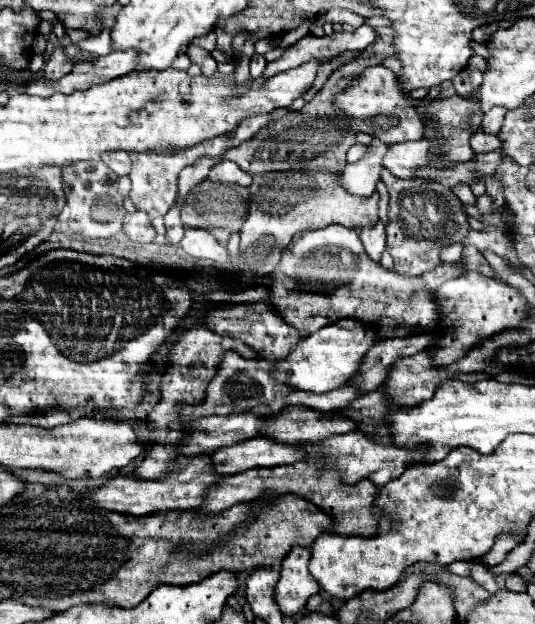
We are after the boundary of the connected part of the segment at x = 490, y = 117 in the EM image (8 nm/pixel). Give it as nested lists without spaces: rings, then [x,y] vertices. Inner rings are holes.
[[[493,107],[491,111],[487,111],[487,113],[483,115],[481,129],[483,129],[485,133],[493,133],[493,135],[497,135],[499,129],[501,129],[501,125],[503,125],[505,113],[507,113],[505,107]]]

